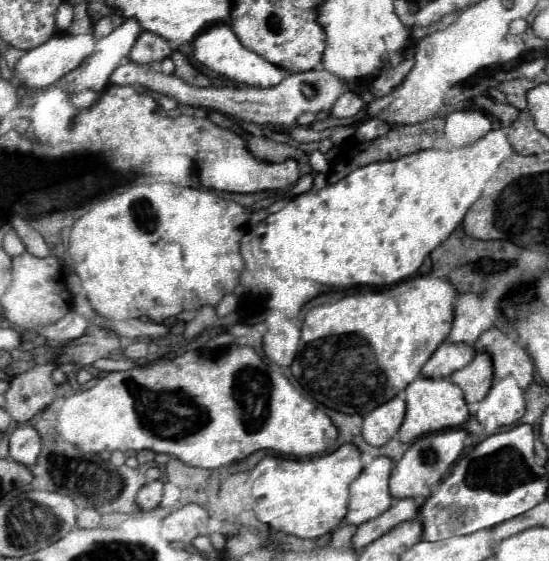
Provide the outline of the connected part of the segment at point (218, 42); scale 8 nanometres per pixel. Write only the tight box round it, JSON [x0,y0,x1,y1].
[193,23,287,87]

